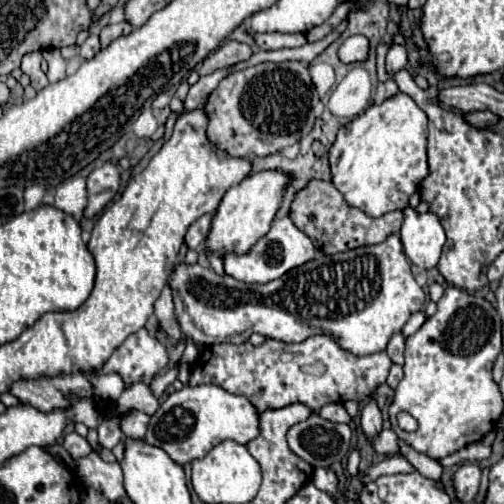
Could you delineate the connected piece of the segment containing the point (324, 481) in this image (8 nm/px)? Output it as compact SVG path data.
M318 467L318 469L314 469L314 473L312 473L312 483L318 487L318 489L322 489L322 491L326 491L326 493L336 493L336 487L338 487L338 479L336 479L336 475L330 471L330 469L324 469L324 467Z

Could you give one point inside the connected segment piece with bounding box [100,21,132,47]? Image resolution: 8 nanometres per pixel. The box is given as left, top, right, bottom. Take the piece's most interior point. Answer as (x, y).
(110, 32)

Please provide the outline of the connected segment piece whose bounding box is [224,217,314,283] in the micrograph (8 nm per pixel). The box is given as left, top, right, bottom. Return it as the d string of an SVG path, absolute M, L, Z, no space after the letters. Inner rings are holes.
M290 217L276 219L270 227L270 231L250 249L246 255L226 255L224 257L224 269L228 275L242 283L270 283L278 277L282 277L286 271L304 265L314 257L314 243L308 235L304 235Z

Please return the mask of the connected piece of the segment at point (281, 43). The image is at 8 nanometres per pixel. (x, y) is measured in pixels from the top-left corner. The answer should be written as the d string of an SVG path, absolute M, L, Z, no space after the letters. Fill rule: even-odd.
M256 33L254 35L260 49L282 49L282 47L300 47L306 43L304 35L282 35L282 33Z

